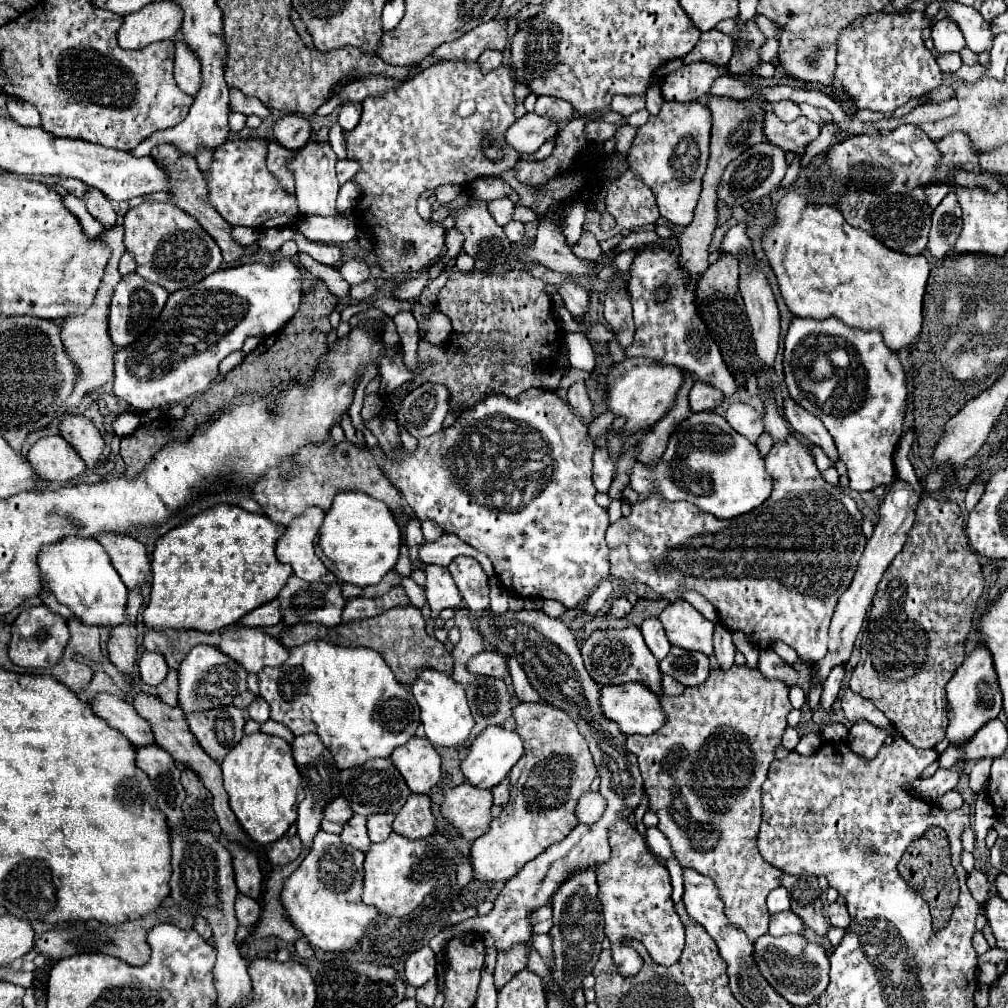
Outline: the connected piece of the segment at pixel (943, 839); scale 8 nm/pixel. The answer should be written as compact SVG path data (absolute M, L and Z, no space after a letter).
M931 829L923 837L913 841L899 861L899 873L927 901L927 905L931 907L933 927L941 929L949 921L949 915L959 897L959 883L957 883L957 875L951 867L947 835L943 835L939 829Z

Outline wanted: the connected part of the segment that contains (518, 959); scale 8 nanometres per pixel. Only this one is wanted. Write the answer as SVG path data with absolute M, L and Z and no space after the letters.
M517 943L511 947L511 951L499 951L497 953L497 967L495 967L495 987L501 991L505 983L523 967L527 965L527 947L523 943Z

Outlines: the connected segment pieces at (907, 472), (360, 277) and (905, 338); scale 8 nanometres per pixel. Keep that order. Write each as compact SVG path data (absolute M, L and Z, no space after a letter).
M909 429L901 441L899 441L899 447L897 447L897 453L895 453L895 467L897 467L897 477L911 483L911 487L915 487L915 491L919 491L921 483L917 481L917 477L911 475L911 463L909 463L909 449L913 445L913 431Z
M353 257L353 259L347 259L341 267L339 267L343 279L349 283L349 285L359 285L363 281L369 279L369 265L365 259L359 259L359 257Z
M795 191L783 195L775 205L775 221L763 229L763 249L777 277L781 297L793 315L813 319L827 319L829 315L835 315L851 327L863 331L877 329L883 333L885 343L893 351L903 351L915 343L921 331L923 293L931 269L925 255L899 255L897 251L883 247L863 229L845 223L839 209L831 205L809 203L807 197Z

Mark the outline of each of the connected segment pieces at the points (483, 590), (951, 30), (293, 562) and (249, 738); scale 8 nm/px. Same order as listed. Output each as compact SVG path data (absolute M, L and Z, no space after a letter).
M459 555L451 561L449 571L463 595L467 609L471 611L489 609L489 579L477 559Z
M941 19L933 23L933 41L935 41L935 49L939 53L959 53L965 47L965 39L961 29L957 27L957 23L953 19Z
M307 507L299 517L295 517L285 535L277 541L277 559L289 563L293 573L305 581L337 581L337 577L321 563L315 555L315 537L323 523L325 511L321 507Z
M261 731L243 735L243 739L223 759L221 769L225 791L229 793L229 805L237 815L241 829L257 845L277 841L297 821L297 807L305 798L305 790L287 741Z

